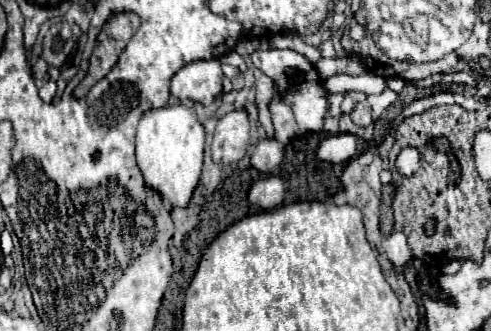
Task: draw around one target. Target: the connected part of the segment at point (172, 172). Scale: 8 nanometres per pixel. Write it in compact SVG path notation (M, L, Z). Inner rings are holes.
M192 103L166 105L144 113L136 133L136 161L146 185L156 189L172 207L186 207L198 185L204 159L204 127Z

